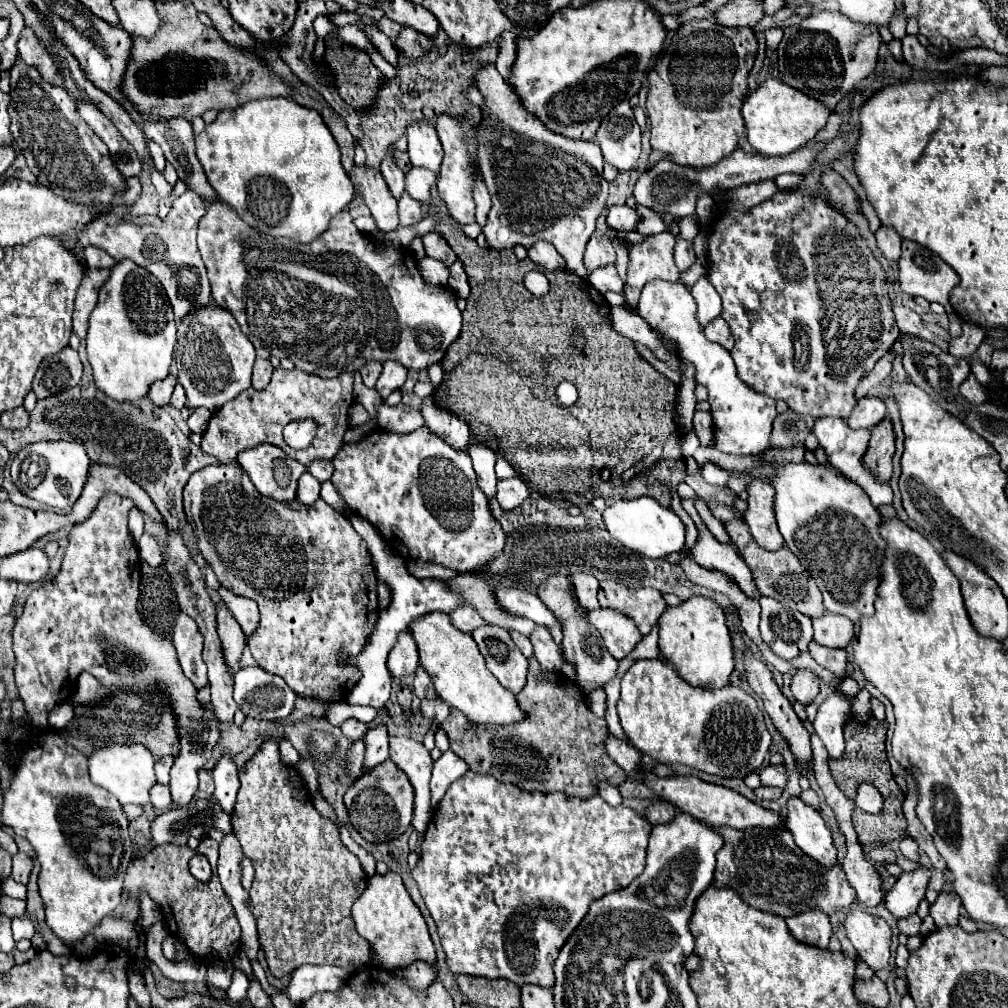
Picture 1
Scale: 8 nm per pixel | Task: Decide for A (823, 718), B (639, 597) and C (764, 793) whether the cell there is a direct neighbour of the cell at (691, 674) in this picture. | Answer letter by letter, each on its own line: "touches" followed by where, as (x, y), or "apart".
A: apart
B: touches (661, 614)
C: apart

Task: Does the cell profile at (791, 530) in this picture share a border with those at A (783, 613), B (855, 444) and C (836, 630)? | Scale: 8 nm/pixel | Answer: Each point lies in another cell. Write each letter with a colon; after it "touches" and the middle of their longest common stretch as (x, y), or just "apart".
A: apart
B: touches (854, 482)
C: touches (843, 615)

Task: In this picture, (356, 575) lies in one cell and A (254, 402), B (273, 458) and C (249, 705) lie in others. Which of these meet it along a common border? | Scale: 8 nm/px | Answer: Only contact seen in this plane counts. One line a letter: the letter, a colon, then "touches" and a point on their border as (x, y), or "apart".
A: touches (227, 463)
B: touches (257, 489)
C: touches (278, 675)

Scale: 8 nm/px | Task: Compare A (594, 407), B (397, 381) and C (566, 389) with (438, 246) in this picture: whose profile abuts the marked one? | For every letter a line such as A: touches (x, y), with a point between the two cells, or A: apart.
A: touches (447, 243)
B: apart
C: apart

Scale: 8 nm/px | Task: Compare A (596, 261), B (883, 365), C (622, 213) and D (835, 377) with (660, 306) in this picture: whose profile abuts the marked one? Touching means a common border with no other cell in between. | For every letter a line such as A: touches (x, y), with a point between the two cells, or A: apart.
A: apart
B: apart
C: apart
D: touches (747, 383)

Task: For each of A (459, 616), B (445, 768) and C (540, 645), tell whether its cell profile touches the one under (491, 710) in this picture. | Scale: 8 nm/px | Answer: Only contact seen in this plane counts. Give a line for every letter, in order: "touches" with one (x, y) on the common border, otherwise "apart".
A: touches (457, 627)
B: apart
C: apart

